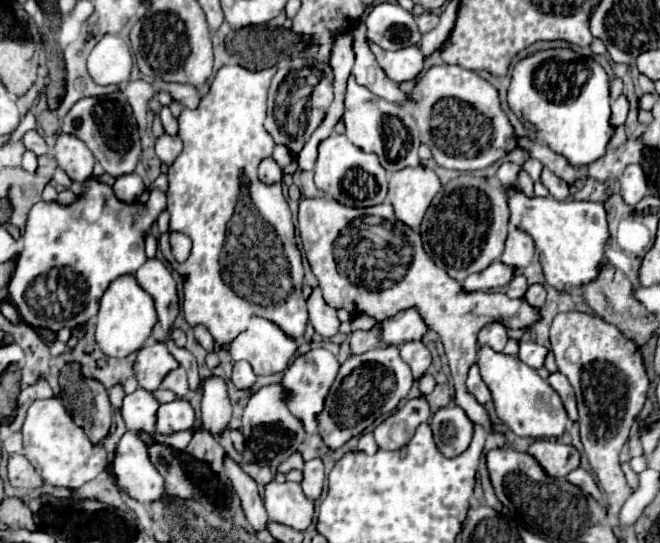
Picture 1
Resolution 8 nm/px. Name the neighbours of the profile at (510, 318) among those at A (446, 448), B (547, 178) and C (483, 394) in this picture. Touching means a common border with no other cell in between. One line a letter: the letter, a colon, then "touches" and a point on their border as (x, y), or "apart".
A: touches (463, 410)
B: apart
C: touches (466, 386)

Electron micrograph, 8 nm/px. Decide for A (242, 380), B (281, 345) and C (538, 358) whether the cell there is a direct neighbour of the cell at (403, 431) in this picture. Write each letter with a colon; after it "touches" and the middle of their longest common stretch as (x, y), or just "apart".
A: apart
B: apart
C: apart

